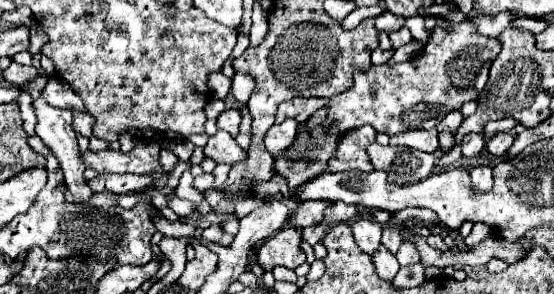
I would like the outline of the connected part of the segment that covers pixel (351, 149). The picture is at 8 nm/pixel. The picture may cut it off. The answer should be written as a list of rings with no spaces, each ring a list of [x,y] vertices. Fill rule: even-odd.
[[[360,127],[352,129],[348,133],[342,133],[336,143],[334,157],[328,161],[328,171],[348,171],[348,169],[358,169],[358,171],[374,171],[366,147],[368,143],[376,141],[376,131],[372,127]],[[346,165],[346,167],[338,167]]]

